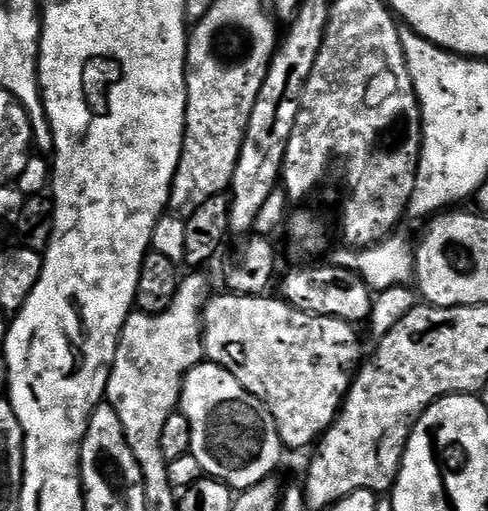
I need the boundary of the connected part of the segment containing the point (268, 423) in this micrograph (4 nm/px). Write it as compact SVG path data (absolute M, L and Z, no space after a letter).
M202 361L183 377L183 397L181 412L191 425L191 454L197 456L204 475L215 478L231 487L232 491L248 490L261 480L276 473L279 461L285 455L285 447L277 424L271 415L271 409L257 396L253 396L224 366L215 362Z

